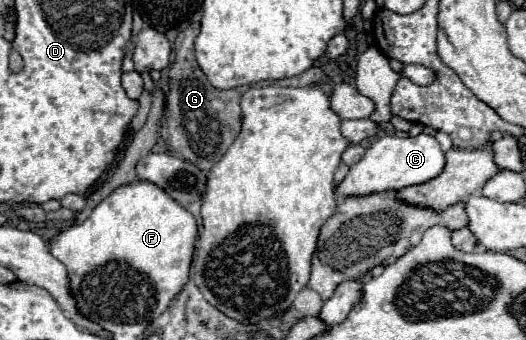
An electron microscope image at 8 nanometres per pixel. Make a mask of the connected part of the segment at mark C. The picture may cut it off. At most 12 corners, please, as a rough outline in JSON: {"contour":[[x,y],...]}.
{"contour":[[384,136],[350,166],[336,192],[368,196],[436,178],[432,136]]}

